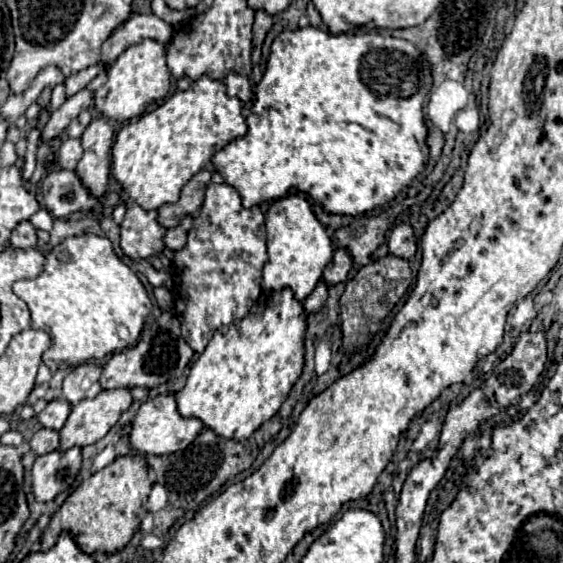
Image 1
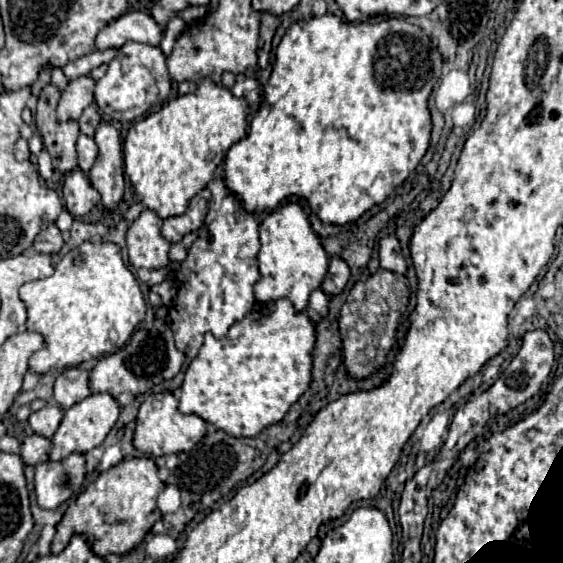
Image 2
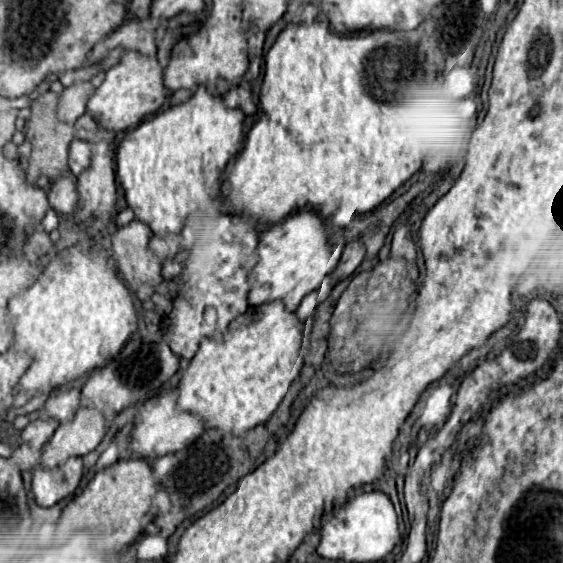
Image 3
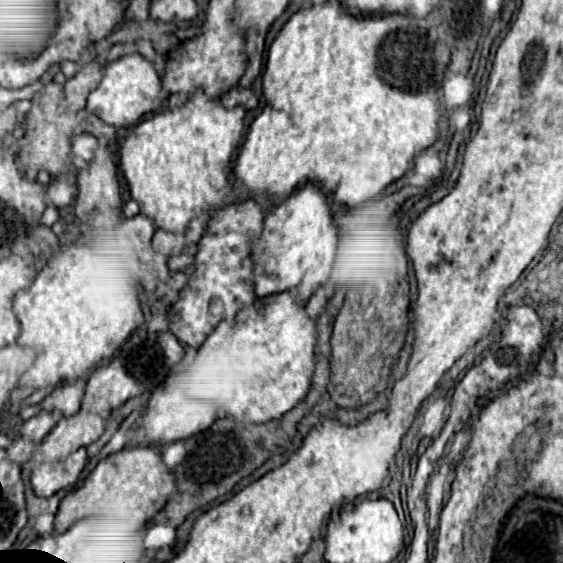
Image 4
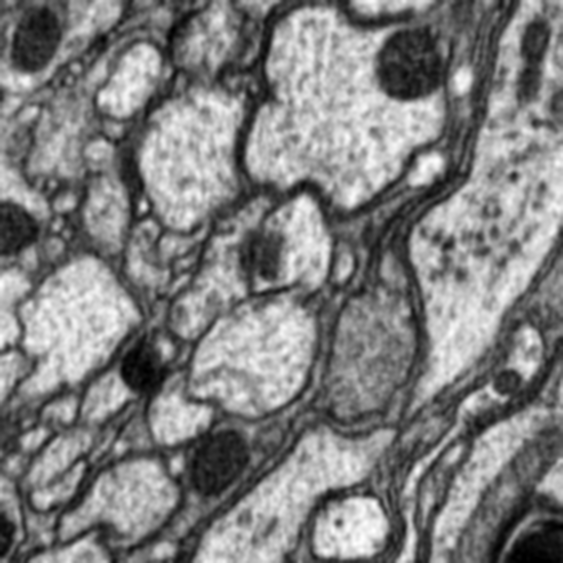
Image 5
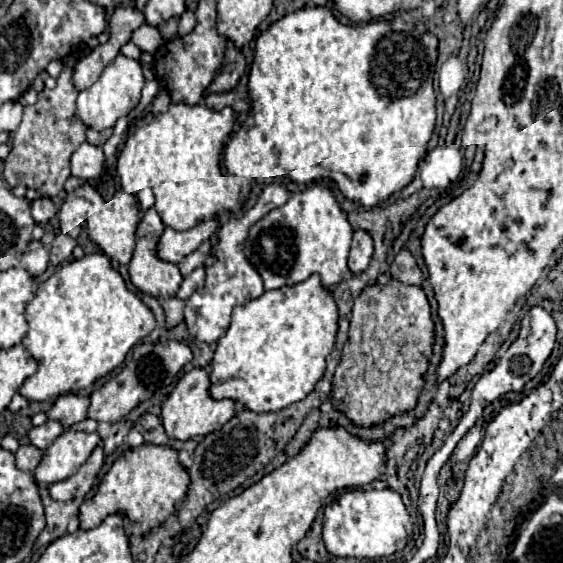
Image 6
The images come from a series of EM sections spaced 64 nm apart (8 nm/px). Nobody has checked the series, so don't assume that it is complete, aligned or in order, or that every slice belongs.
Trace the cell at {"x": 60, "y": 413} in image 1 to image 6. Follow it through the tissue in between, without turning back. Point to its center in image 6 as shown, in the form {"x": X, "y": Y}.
{"x": 42, "y": 437}

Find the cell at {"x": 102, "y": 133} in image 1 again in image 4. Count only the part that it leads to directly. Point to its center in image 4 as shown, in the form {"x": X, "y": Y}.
{"x": 98, "y": 205}

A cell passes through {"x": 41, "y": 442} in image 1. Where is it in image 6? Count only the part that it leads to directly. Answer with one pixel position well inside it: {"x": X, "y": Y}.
{"x": 28, "y": 457}

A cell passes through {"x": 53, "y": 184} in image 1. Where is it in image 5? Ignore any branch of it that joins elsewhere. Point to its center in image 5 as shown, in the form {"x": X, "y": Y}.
{"x": 65, "y": 201}

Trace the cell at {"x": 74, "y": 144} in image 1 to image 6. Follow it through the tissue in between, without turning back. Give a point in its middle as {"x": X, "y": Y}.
{"x": 87, "y": 163}

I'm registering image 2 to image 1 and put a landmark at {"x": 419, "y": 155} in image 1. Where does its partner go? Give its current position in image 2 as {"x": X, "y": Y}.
{"x": 412, "y": 153}

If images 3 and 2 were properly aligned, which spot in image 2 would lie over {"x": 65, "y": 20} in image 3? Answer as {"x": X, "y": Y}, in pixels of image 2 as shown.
{"x": 67, "y": 6}

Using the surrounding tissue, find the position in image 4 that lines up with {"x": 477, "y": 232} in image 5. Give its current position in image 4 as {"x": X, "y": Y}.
{"x": 466, "y": 233}

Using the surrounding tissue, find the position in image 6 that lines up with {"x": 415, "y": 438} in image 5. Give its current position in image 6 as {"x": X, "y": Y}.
{"x": 432, "y": 427}

